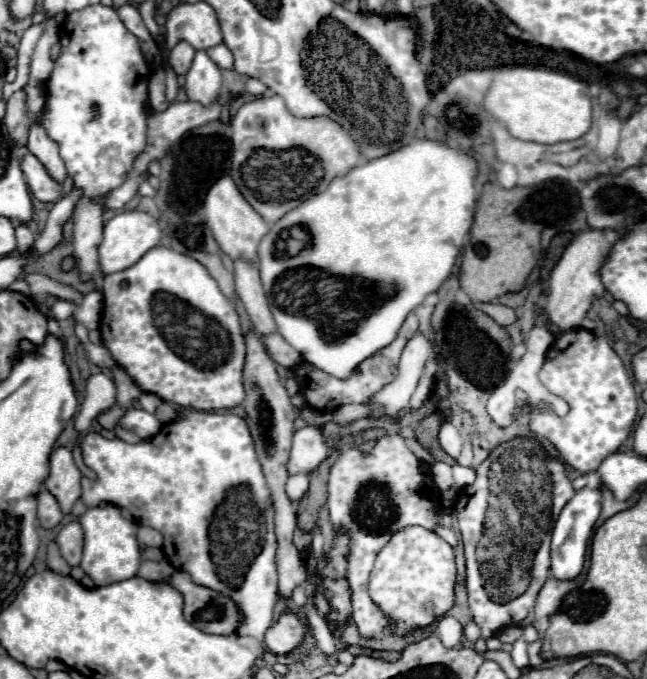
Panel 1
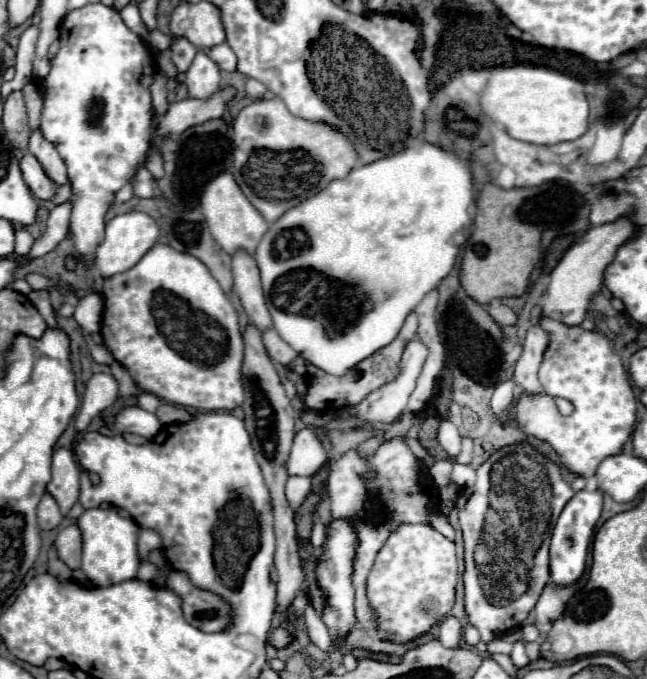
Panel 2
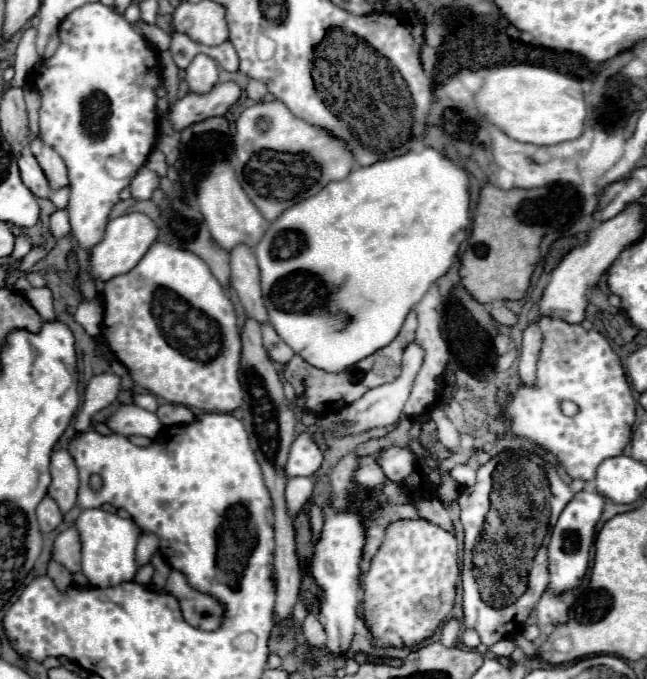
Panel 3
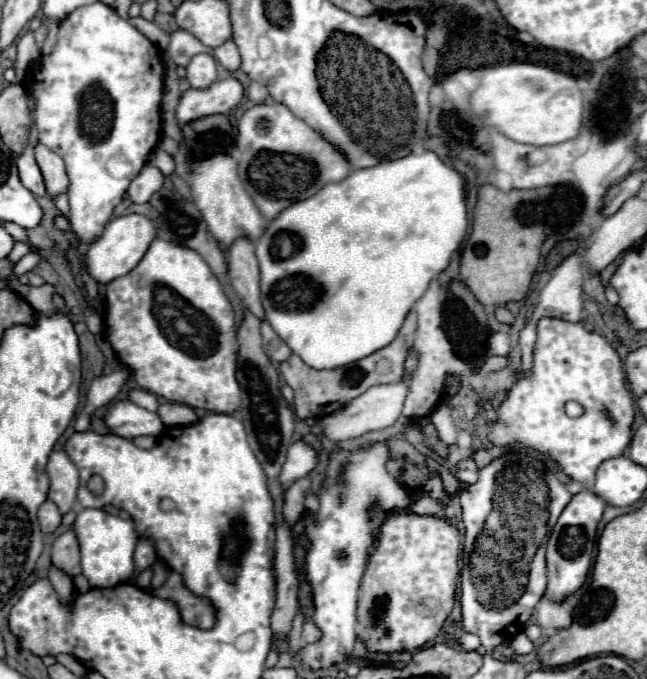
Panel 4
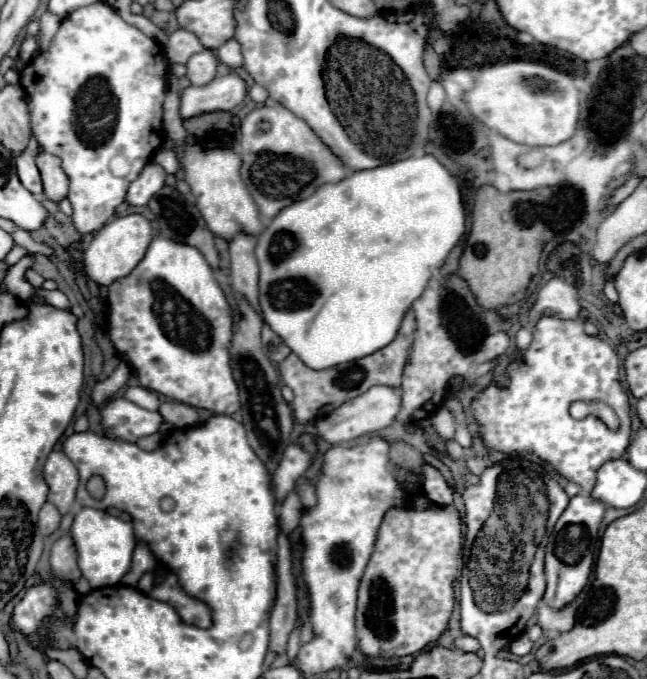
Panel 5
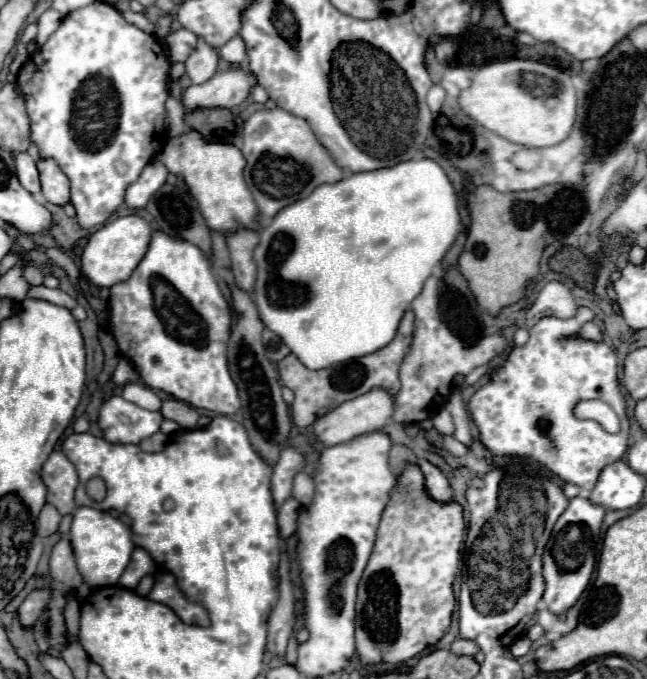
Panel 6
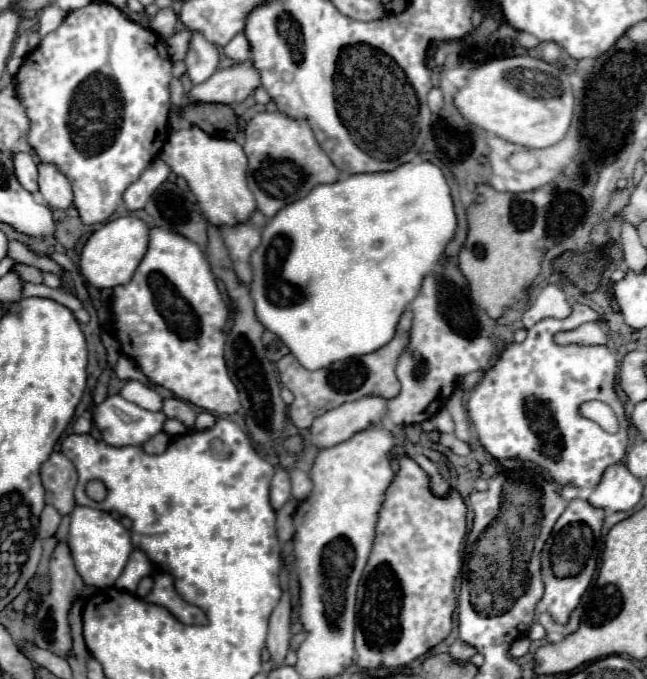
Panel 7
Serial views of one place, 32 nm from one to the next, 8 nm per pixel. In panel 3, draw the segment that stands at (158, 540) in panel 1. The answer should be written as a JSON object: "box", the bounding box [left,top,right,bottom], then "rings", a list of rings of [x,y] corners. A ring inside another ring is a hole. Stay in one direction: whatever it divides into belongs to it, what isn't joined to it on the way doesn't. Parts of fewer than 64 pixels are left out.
{"box":[136,534,158,566],"rings":[[[140,534],[138,546],[136,546],[136,564],[138,566],[150,564],[156,550],[158,550],[158,538],[154,534]]]}

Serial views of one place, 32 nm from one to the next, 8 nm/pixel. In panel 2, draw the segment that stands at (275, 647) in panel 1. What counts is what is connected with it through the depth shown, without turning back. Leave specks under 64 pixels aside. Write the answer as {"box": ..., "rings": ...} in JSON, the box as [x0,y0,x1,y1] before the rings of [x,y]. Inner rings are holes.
{"box":[268,626,290,648],"rings":[[[278,626],[276,630],[270,630],[268,642],[272,642],[278,648],[284,648],[284,646],[290,644],[290,632],[286,630],[286,626]]]}

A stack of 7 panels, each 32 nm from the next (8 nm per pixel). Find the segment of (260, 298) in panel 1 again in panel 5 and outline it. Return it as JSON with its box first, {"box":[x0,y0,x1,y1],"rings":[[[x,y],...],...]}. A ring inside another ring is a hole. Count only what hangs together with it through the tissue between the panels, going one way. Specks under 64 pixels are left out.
{"box":[230,234,260,312],"rings":[[[240,234],[234,236],[230,242],[230,284],[232,288],[246,296],[248,302],[260,312],[258,308],[258,264],[254,258],[256,236]]]}

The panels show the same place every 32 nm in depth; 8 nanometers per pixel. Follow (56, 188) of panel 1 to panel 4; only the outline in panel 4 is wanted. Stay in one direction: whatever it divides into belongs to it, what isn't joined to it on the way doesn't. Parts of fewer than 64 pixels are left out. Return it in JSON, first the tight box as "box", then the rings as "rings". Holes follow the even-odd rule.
{"box":[16,148,46,196],"rings":[[[26,148],[18,158],[16,158],[16,166],[18,166],[18,174],[22,184],[34,194],[34,196],[46,196],[46,186],[44,186],[44,178],[40,174],[40,168],[34,160],[34,152],[30,148]]]}

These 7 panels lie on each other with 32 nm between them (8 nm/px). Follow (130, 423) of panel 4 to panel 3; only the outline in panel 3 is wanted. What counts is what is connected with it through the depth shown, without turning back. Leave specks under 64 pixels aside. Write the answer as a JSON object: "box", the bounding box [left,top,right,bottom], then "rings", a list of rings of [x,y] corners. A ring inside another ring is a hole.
{"box":[106,404,164,438],"rings":[[[120,404],[106,420],[108,428],[122,436],[148,436],[156,438],[164,428],[154,412],[148,412],[136,404]]]}

